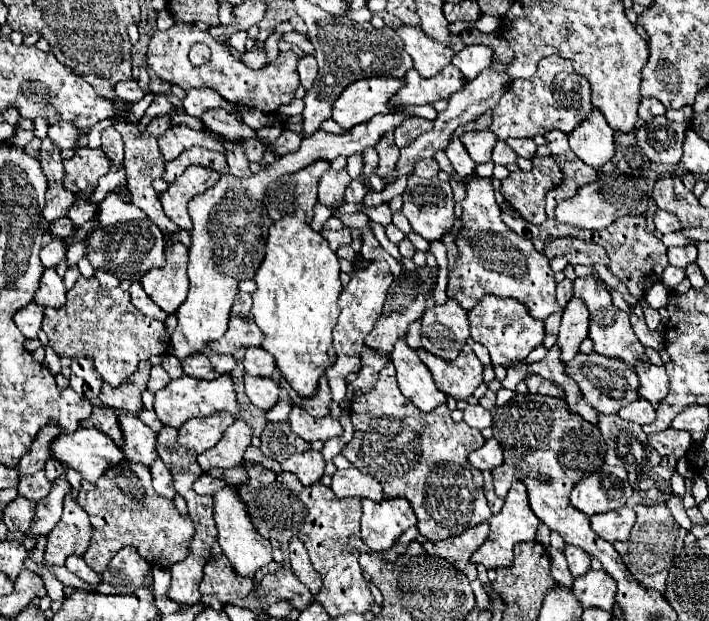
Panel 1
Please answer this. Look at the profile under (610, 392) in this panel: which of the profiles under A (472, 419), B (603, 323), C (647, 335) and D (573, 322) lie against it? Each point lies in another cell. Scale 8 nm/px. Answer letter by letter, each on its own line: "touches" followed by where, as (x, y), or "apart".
A: apart
B: touches (616, 357)
C: apart
D: touches (572, 358)

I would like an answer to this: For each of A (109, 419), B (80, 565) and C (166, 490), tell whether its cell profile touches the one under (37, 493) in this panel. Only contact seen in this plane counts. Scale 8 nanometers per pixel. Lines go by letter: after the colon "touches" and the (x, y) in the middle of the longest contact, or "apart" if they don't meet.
A: apart
B: apart
C: apart

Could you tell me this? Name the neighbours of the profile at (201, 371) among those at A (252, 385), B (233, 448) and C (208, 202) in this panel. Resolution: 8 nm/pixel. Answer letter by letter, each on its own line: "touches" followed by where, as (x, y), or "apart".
A: apart
B: apart
C: touches (192, 354)

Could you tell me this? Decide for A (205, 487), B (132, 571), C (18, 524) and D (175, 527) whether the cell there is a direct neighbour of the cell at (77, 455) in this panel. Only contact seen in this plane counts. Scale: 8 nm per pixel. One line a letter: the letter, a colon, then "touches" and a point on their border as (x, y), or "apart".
A: apart
B: apart
C: apart
D: touches (103, 473)

